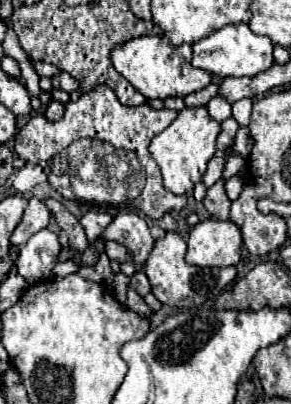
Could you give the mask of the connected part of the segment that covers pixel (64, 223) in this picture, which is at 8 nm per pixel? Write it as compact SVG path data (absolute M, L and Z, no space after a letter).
M48 199L48 201L46 201L46 207L48 207L50 213L56 217L56 223L60 225L62 233L66 233L68 245L70 245L74 251L82 253L82 251L88 247L88 239L86 239L86 233L84 233L80 221L78 221L70 211L66 211L66 207L64 207L60 201L56 201L56 199Z

